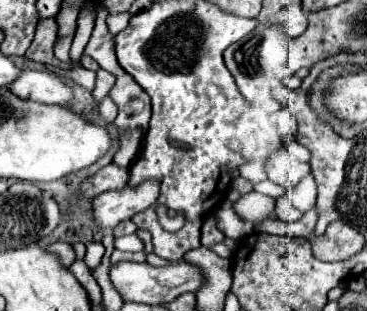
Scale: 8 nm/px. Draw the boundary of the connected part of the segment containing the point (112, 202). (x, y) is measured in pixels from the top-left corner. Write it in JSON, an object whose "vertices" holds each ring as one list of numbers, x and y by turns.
{"vertices":[[143,181,137,187,125,185,115,191,105,191,93,199,95,219,101,229,109,231,119,221,131,219,135,213,151,207,159,199,159,181]]}

